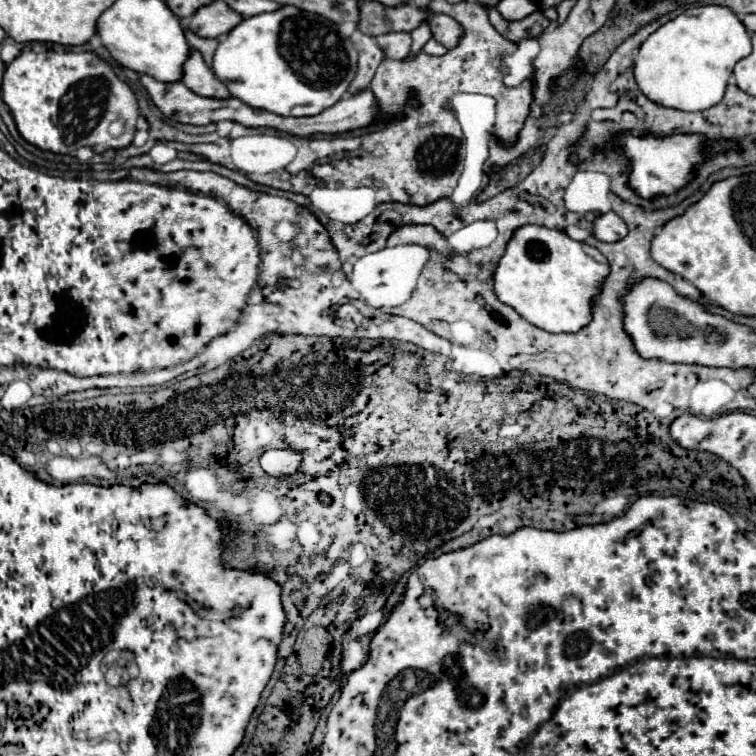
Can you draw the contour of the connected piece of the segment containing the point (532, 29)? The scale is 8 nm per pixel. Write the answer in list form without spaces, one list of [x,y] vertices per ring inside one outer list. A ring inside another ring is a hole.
[[[486,8],[488,10],[488,18],[490,18],[490,24],[508,40],[516,42],[516,40],[524,40],[524,38],[536,38],[540,36],[546,28],[548,28],[548,20],[540,14],[540,12],[534,12],[522,20],[504,20],[500,16],[500,12],[496,8]]]

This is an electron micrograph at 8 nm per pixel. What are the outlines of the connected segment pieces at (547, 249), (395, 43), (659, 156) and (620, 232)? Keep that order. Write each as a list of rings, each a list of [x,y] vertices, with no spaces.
[[[526,224],[514,230],[512,238],[506,244],[504,256],[498,260],[496,274],[492,276],[494,282],[494,294],[500,302],[514,308],[524,320],[530,324],[548,330],[548,332],[578,332],[592,320],[592,296],[600,292],[600,280],[608,276],[608,260],[604,256],[588,246],[586,242],[576,242],[568,238],[562,230],[552,230],[546,226]]]
[[[390,32],[376,36],[376,44],[382,48],[384,56],[390,60],[404,60],[410,52],[412,38],[408,32]]]
[[[674,134],[664,138],[618,136],[616,142],[624,144],[624,154],[630,158],[630,164],[632,164],[630,184],[634,192],[644,198],[652,198],[652,196],[672,194],[688,184],[694,168],[704,160],[702,152],[704,152],[706,138],[700,134]]]
[[[610,210],[606,214],[600,214],[594,220],[592,232],[602,242],[616,242],[616,240],[622,240],[628,234],[628,228],[626,228],[624,220],[616,212]]]

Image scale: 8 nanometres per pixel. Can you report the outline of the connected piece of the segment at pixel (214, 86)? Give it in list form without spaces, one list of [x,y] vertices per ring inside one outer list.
[[[190,48],[190,54],[182,66],[182,82],[200,96],[216,96],[216,98],[230,96],[226,84],[214,76],[214,72],[206,66],[202,54],[194,48]]]

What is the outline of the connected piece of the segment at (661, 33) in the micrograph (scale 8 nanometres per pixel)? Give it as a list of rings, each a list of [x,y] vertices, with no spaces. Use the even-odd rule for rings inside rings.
[[[728,6],[688,8],[644,40],[634,62],[634,74],[646,98],[660,106],[684,112],[708,110],[722,100],[734,64],[746,58],[750,50],[750,34]]]

